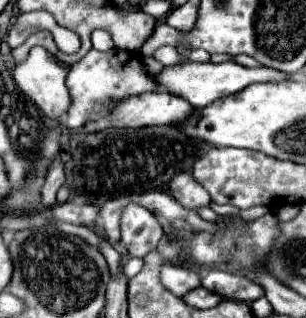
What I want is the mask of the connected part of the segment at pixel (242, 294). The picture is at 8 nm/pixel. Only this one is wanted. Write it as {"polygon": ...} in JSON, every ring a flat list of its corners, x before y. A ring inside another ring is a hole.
{"polygon":[[210,271,202,277,202,287,218,293,224,299,240,299,254,301,264,295,264,289,242,275,232,275,224,271]]}

